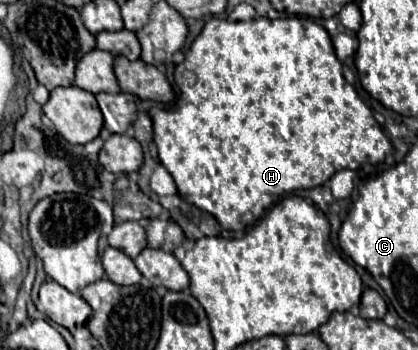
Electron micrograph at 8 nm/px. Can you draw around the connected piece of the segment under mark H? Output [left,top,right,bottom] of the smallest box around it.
[150,16,392,230]

